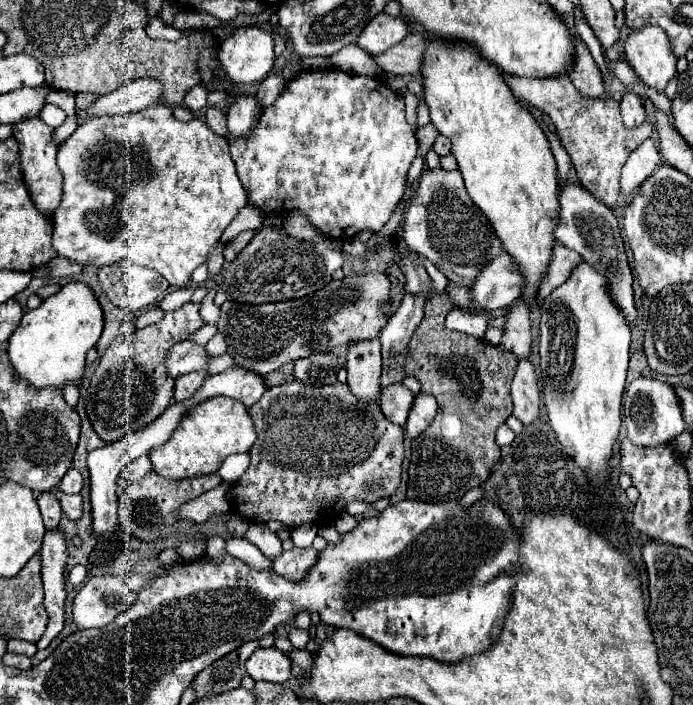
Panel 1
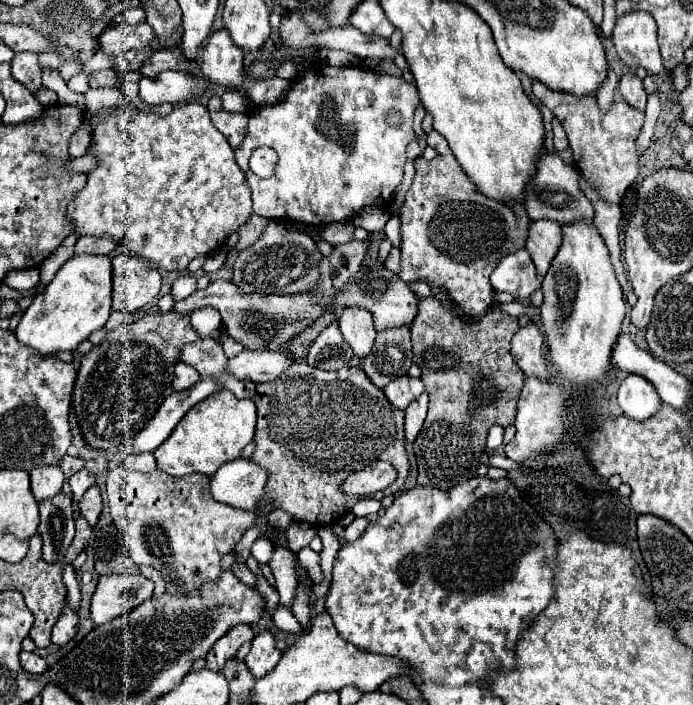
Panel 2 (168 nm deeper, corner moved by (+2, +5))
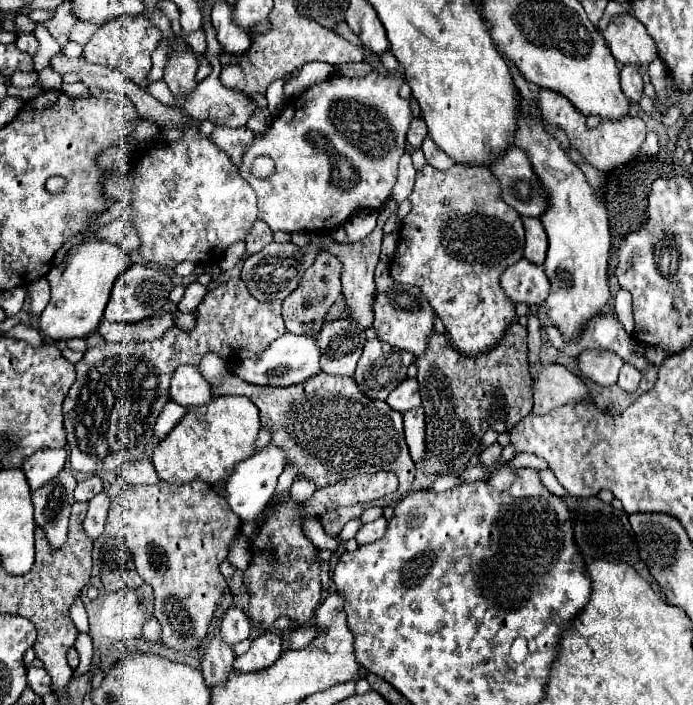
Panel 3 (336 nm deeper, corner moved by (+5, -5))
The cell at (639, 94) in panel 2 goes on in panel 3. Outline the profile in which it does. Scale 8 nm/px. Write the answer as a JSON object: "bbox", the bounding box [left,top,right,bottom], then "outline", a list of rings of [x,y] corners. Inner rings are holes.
{"bbox":[621,64,643,104],"outline":[[[635,64],[621,68],[621,90],[631,104],[639,104],[643,98],[643,80]]]}

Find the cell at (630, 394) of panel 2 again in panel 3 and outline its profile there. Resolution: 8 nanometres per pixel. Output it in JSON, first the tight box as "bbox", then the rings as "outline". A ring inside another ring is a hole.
{"bbox":[617,364,641,392],"outline":[[[627,364],[627,366],[623,366],[617,384],[619,384],[625,392],[635,392],[635,390],[639,388],[639,380],[641,380],[641,372],[639,372],[635,366]]]}

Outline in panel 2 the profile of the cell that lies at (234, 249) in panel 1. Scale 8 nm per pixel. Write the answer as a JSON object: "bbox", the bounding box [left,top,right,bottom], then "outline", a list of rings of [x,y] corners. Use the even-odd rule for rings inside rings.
{"bbox":[236,214,268,250],"outline":[[[252,214],[250,220],[238,230],[238,234],[240,234],[240,242],[238,242],[236,250],[244,250],[244,248],[252,246],[252,244],[264,234],[266,226],[268,226],[268,220],[266,220],[266,218]]]}

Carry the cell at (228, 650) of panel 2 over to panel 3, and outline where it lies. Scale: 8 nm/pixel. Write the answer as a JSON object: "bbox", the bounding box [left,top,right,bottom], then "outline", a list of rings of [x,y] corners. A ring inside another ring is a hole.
{"bbox":[221,606,251,646],"outline":[[[231,606],[221,622],[221,640],[227,642],[227,646],[235,646],[241,640],[247,640],[251,632],[251,624],[249,618],[243,614],[243,610],[239,610],[237,606]]]}

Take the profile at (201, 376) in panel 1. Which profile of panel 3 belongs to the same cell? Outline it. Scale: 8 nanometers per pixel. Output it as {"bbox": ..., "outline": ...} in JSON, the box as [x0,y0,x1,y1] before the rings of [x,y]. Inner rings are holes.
{"bbox":[169,366,213,408],"outline":[[[179,366],[171,378],[171,388],[169,388],[171,400],[189,408],[189,406],[199,406],[207,404],[213,394],[207,384],[207,380],[199,374],[195,366]]]}

